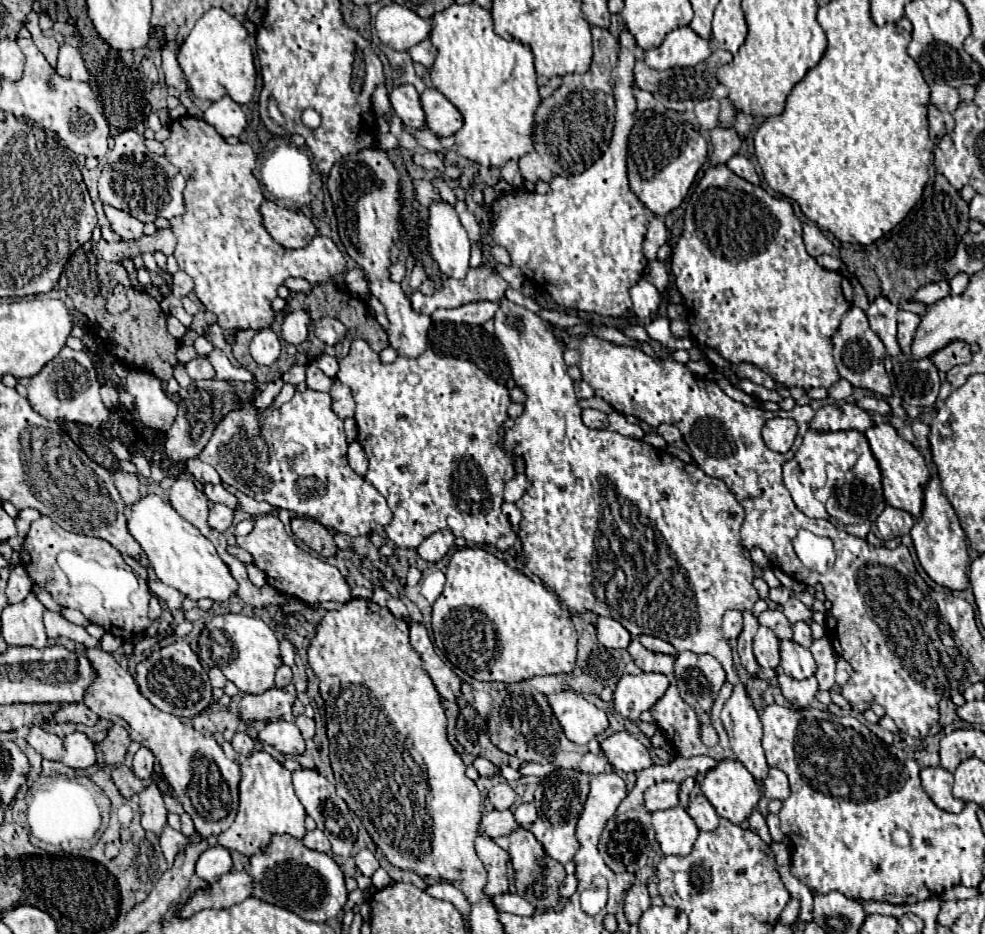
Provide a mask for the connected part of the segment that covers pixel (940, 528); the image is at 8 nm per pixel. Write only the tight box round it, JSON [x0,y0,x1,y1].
[911,475,969,589]

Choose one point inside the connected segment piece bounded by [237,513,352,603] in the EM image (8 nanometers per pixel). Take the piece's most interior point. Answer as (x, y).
(290, 570)

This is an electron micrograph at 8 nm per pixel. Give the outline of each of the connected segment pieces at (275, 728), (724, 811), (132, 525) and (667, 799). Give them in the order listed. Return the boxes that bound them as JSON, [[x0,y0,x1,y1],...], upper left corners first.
[[259,721,305,755],[701,759,761,825],[127,495,237,601],[643,781,679,813]]

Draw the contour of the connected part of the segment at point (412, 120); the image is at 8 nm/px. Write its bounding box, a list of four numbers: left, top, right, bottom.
[389,85,427,129]

